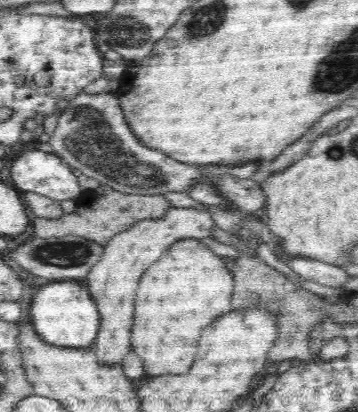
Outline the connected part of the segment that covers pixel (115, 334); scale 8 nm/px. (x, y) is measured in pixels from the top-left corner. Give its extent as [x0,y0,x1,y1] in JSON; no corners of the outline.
[85,207,216,364]

